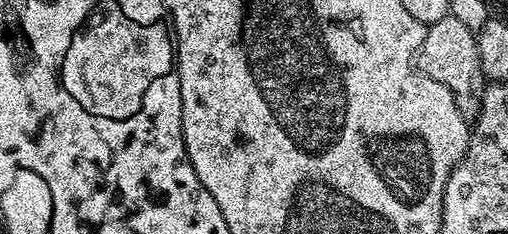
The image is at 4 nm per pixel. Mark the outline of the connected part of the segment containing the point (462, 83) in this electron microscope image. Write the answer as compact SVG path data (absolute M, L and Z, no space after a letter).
M448 16L439 19L439 23L428 26L419 54L419 69L425 76L435 79L435 83L443 83L447 91L451 91L451 99L455 107L466 119L476 118L481 109L481 100L487 88L487 82L479 63L479 47L477 34L459 19Z

